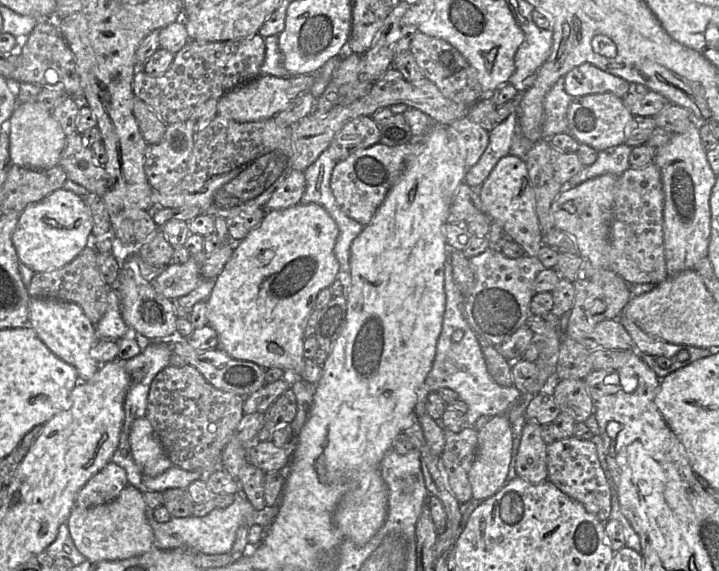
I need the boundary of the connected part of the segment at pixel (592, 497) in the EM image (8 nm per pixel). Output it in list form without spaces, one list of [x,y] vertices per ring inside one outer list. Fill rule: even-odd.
[[[570,437],[547,445],[547,481],[561,492],[580,503],[585,510],[601,522],[610,519],[611,494],[600,466],[596,446],[592,441]]]

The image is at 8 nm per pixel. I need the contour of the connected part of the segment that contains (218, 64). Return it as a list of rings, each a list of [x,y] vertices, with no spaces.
[[[259,34],[228,41],[189,40],[187,44],[174,54],[169,69],[159,77],[151,77],[144,71],[135,73],[132,92],[135,97],[146,103],[164,123],[185,122],[195,109],[209,99],[220,99],[225,93],[260,75],[260,68],[265,60],[265,38]]]

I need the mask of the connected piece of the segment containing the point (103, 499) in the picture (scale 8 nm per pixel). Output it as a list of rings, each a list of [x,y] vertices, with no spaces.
[[[110,461],[81,488],[75,507],[87,508],[114,500],[128,485],[126,471]]]

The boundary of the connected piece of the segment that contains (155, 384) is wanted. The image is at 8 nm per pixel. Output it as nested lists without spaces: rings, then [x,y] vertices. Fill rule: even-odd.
[[[190,364],[182,367],[167,366],[151,383],[145,417],[150,421],[173,466],[185,471],[202,470],[213,466],[221,468],[222,450],[234,435],[244,415],[244,401],[243,396],[214,387]]]

